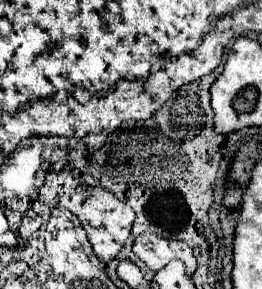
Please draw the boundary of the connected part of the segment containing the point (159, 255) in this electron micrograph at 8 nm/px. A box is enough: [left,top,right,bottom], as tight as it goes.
[134,235,196,273]

